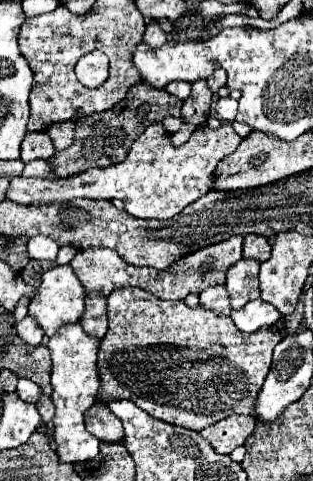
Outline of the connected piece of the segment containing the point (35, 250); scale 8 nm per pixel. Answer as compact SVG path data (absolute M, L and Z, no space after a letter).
M44 235L32 237L28 241L28 257L30 259L46 259L46 261L54 261L58 253L58 245Z

